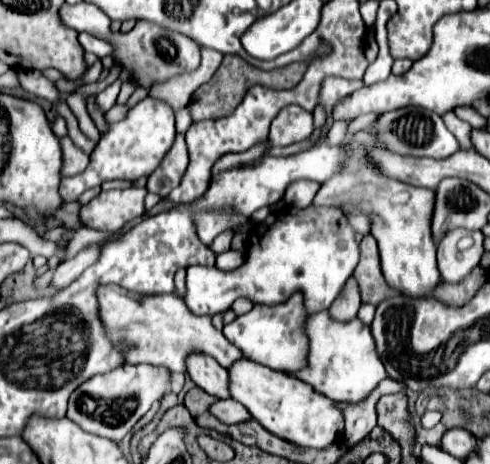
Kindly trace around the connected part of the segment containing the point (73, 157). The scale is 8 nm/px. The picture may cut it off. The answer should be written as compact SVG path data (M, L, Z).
M69 137L61 139L61 151L63 151L63 167L61 167L63 177L77 175L85 171L85 167L89 165L89 157L79 147L75 147Z

